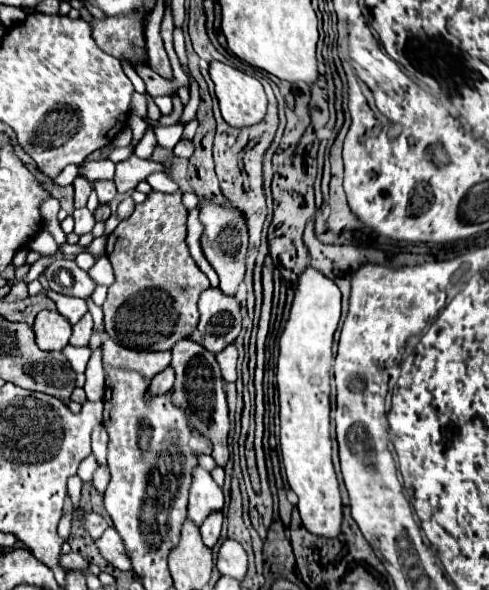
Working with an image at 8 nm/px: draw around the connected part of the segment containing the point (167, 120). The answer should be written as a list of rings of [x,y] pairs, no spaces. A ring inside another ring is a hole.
[[[174,93],[171,97],[173,99],[173,105],[174,105],[173,111],[170,115],[162,115],[159,121],[155,123],[157,126],[166,127],[174,125],[175,123],[178,122],[178,120],[182,115],[184,106],[182,105],[178,94]]]

